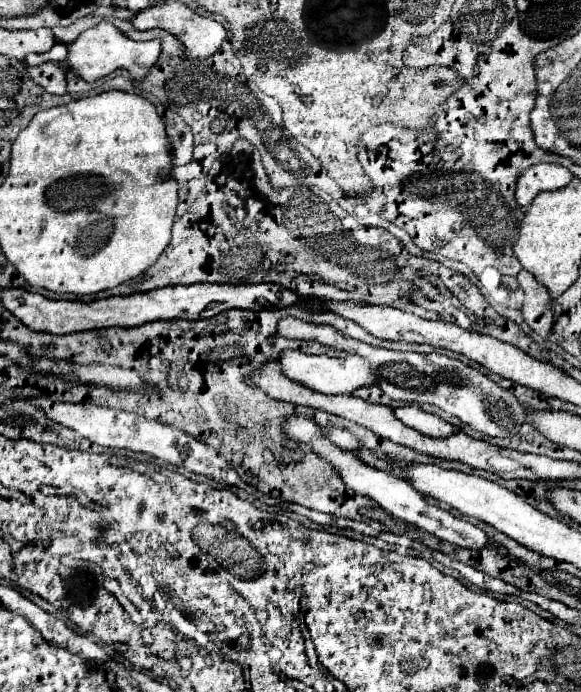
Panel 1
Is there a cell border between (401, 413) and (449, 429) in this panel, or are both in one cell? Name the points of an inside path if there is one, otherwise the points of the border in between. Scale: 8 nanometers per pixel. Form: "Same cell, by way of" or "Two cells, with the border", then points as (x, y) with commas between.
Same cell, by way of (425, 424)

